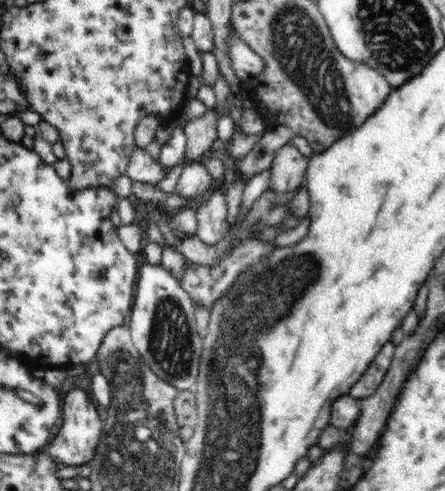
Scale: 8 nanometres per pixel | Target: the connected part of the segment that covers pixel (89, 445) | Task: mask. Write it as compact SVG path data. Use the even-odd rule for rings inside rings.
M80 388L70 390L63 401L62 427L50 442L50 446L43 449L43 452L47 453L58 465L80 466L93 460L98 440L102 436L104 422L100 420L100 414L84 390Z

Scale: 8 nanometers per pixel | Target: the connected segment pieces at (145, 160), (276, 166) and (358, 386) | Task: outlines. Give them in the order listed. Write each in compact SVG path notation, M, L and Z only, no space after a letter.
M138 147L132 151L125 172L133 182L144 182L151 186L158 186L158 183L167 173L167 170L159 167L156 159L150 157L146 149Z
M292 143L280 148L270 166L268 189L283 194L301 188L305 182L308 161L309 157L302 155Z
M391 341L386 342L376 353L358 382L350 388L349 396L352 396L359 403L362 399L372 396L378 390L378 386L381 386L382 379L392 364L394 351L395 345Z

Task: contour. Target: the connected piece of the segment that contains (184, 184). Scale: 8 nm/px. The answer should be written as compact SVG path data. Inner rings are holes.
M200 162L188 163L184 166L178 183L176 184L176 194L189 200L190 198L196 198L196 202L199 202L197 198L206 199L206 196L215 189L213 179L207 168Z

